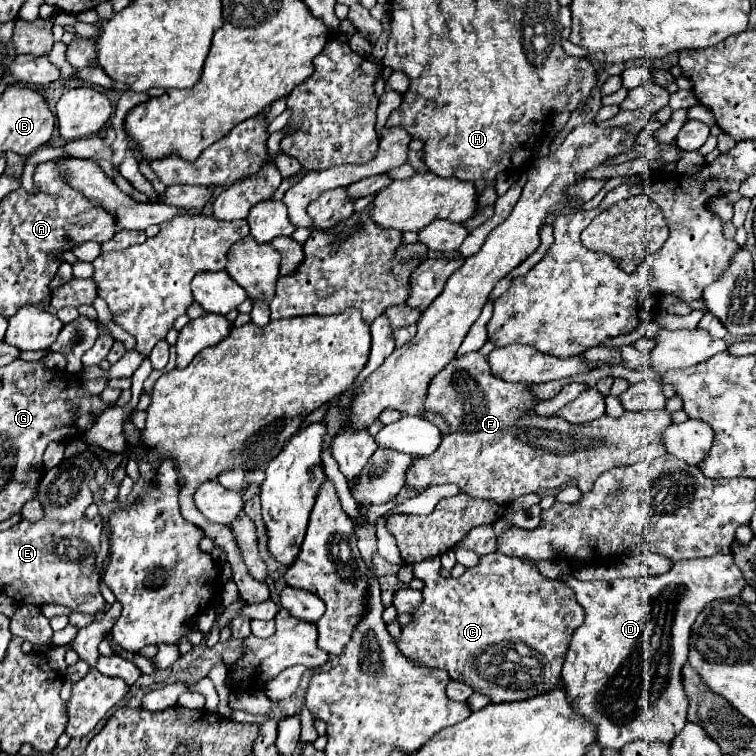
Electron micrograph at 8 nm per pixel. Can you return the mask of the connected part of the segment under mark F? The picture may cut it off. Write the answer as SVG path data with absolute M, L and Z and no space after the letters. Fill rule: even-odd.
M480 353L456 355L450 365L446 365L434 381L430 381L426 393L426 413L442 413L446 417L446 425L450 425L450 433L442 433L442 445L432 453L432 457L416 457L410 469L406 471L406 489L408 491L424 491L434 485L454 483L460 491L475 498L490 499L498 505L508 505L516 498L550 487L560 487L566 481L574 479L582 493L586 493L596 477L612 467L634 465L638 461L652 461L666 453L660 431L668 427L670 413L664 411L624 411L622 417L600 417L590 423L572 425L562 421L558 415L542 417L534 411L534 405L540 399L534 395L530 383L510 383L502 381L490 371L486 357ZM476 477L490 477L484 481L472 481Z

